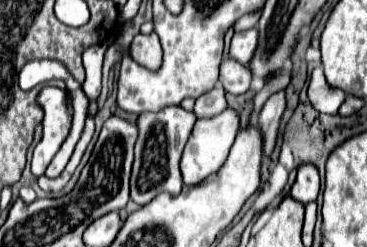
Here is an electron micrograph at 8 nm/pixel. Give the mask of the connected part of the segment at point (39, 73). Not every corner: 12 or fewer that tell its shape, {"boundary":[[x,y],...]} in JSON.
{"boundary":[[29,61],[19,73],[19,87],[61,79],[69,93],[79,87],[61,61]]}

